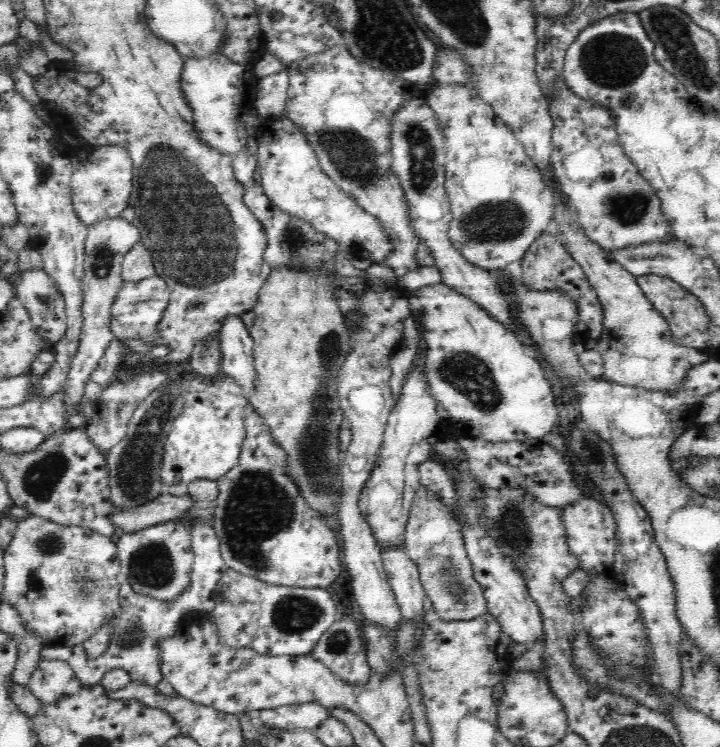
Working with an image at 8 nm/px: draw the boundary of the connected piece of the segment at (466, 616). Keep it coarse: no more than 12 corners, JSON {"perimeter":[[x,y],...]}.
{"perimeter":[[420,486],[404,550],[435,616],[488,614],[463,527]]}

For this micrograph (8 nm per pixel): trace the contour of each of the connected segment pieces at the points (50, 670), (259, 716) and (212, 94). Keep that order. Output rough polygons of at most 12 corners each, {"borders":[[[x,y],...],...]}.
{"borders":[[[42,657],[29,690],[43,704],[77,694],[73,668]],[[316,702],[242,712],[288,731],[313,730],[330,716]],[[219,51],[184,57],[181,80],[203,144],[232,158],[257,79]]]}

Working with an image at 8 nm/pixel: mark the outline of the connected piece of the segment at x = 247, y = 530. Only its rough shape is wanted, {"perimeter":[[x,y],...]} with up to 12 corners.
{"perimeter":[[255,410],[217,480],[224,563],[327,589],[335,530],[286,475]]}

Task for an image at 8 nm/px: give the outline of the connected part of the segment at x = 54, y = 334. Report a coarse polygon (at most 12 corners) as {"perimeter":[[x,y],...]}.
{"perimeter":[[43,268],[13,280],[36,332],[53,345],[67,330],[65,300]]}

